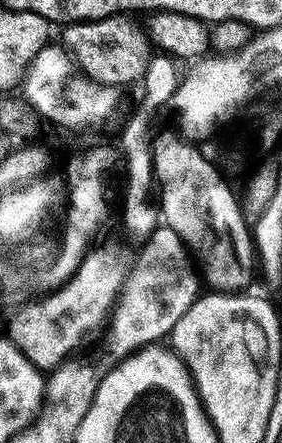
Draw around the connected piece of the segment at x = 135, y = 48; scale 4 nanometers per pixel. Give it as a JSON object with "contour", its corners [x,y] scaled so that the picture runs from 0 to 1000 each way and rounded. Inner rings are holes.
{"contour":[[[404,36],[369,41],[348,50],[266,50],[227,61],[230,88],[227,102],[266,129],[270,142],[284,149],[294,165],[362,192],[394,192],[418,199],[443,199],[468,185],[496,187],[514,174],[525,144],[535,133],[535,88],[521,74],[518,61],[500,59],[457,36]]]}

